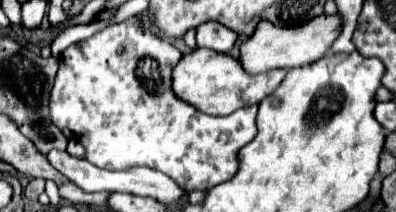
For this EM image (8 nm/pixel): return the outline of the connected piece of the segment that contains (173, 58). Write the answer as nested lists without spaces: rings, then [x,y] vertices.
[[[127,19],[97,31],[89,39],[69,45],[61,59],[57,79],[49,97],[49,117],[59,129],[69,129],[85,147],[85,159],[109,171],[121,171],[137,165],[157,169],[175,179],[185,191],[209,191],[219,183],[229,181],[237,169],[237,153],[257,135],[257,105],[243,107],[225,117],[211,117],[197,111],[193,105],[177,99],[171,87],[171,71],[179,63],[181,53],[167,41],[147,29],[141,29],[139,19]]]

